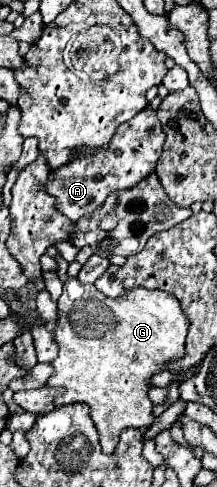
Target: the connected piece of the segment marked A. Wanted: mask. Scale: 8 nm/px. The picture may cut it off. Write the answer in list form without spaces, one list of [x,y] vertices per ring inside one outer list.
[[[144,108],[132,120],[118,128],[106,152],[90,152],[80,148],[74,152],[74,156],[70,156],[70,162],[66,166],[52,170],[46,192],[56,196],[56,208],[66,218],[76,222],[82,216],[92,216],[106,202],[106,196],[110,196],[110,192],[134,188],[134,184],[140,184],[154,170],[164,142],[166,136],[162,132],[162,126],[158,124],[156,112],[152,108]]]

